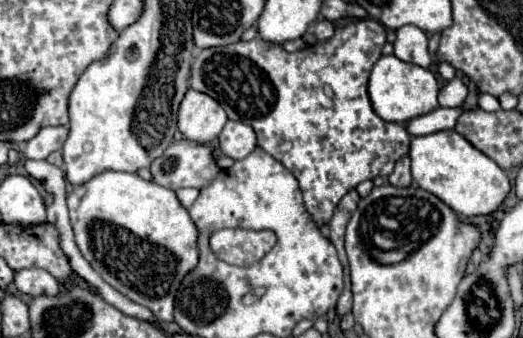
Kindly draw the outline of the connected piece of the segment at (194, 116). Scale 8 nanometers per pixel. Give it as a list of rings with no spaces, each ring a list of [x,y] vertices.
[[[188,89],[178,111],[178,131],[184,139],[208,145],[220,135],[226,121],[226,111],[212,97]]]

